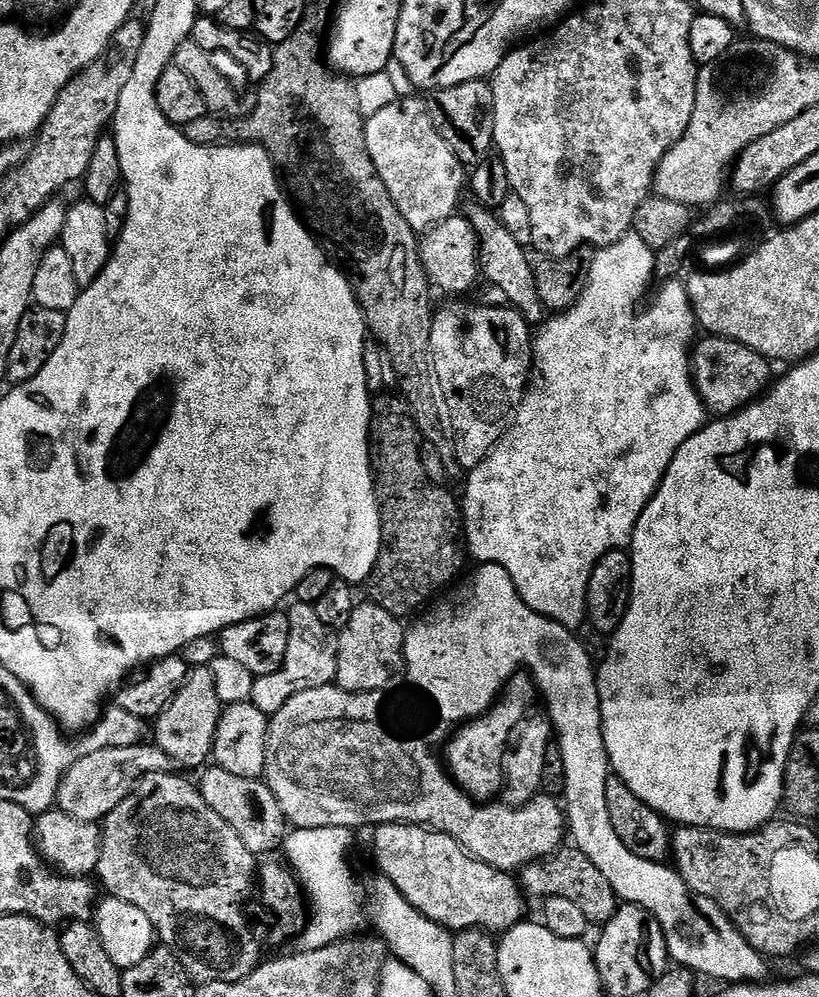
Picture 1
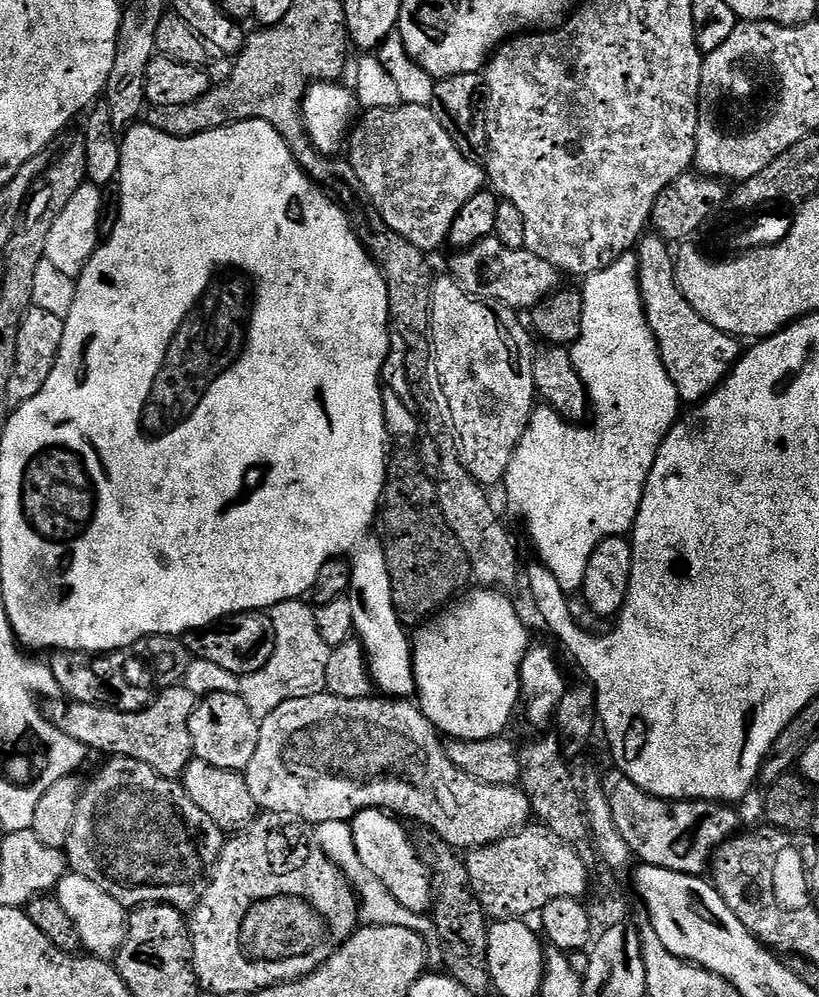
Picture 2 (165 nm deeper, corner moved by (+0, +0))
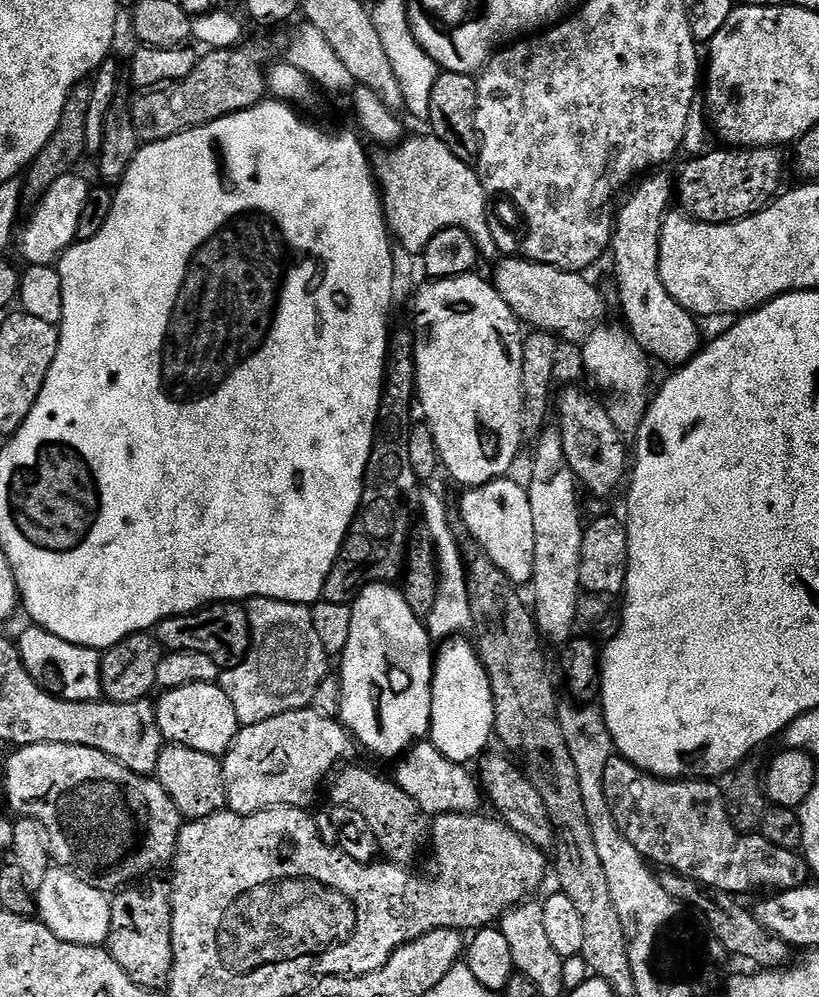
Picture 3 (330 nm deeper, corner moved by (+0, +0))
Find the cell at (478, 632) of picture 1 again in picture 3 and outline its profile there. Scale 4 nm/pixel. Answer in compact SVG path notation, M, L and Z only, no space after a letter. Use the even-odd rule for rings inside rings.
M449 638L439 645L434 656L434 673L432 676L432 731L430 742L450 762L471 765L471 760L481 759L484 747L494 740L496 707L492 701L492 683L488 671L480 661L480 653L464 641L464 638Z

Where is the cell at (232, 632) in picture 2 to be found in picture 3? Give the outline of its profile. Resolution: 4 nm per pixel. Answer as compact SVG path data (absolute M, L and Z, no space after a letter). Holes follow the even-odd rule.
M240 602L210 604L199 612L167 616L154 629L154 635L164 652L197 652L214 658L221 670L239 664L252 645L252 630L248 609Z

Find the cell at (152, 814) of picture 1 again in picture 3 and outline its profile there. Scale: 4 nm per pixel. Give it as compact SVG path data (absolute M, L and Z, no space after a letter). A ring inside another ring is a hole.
M26 744L15 749L16 752L8 760L4 768L4 792L8 795L8 804L20 818L37 820L46 830L48 835L48 853L53 861L61 868L67 868L82 882L94 886L98 890L112 894L133 882L139 881L145 874L152 874L155 868L164 868L173 863L176 858L176 843L182 827L182 817L178 806L166 794L166 790L160 785L160 781L152 776L139 776L134 770L122 766L114 758L102 754L102 750L94 750L90 746L78 746L77 744Z

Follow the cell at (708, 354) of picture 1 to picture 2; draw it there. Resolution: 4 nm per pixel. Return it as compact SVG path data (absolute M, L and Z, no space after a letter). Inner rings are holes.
M645 234L636 244L634 255L638 262L636 276L640 280L644 313L656 339L662 366L666 366L666 374L670 374L670 382L674 382L674 390L678 390L681 401L695 406L723 384L742 355L741 341L718 330L718 326L710 326L710 322L686 302L676 284L676 261L669 241L655 234Z

